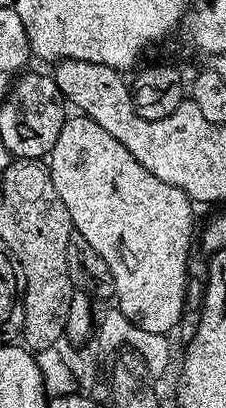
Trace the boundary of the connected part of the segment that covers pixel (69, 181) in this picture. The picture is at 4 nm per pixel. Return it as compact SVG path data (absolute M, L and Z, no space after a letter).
M84 115L76 116L66 116L63 127L59 131L59 139L55 139L55 147L47 154L47 168L55 183L55 191L59 191L59 199L63 199L63 207L67 207L67 211L71 215L74 230L81 233L83 239L87 239L87 243L91 243L91 247L95 247L95 251L99 251L99 255L103 255L103 263L107 263L113 276L111 289L112 292L117 292L116 308L119 312L131 324L143 331L172 334L179 323L178 310L183 309L181 307L181 272L187 271L187 255L190 253L193 241L191 199L177 187L171 187L171 183L163 183L163 179L151 175L151 171L147 171L147 167L138 163L131 155L131 151L127 151L127 147L123 143L119 143L119 139L107 135L107 131L103 131L103 127L99 127L99 123L95 123L90 117Z

